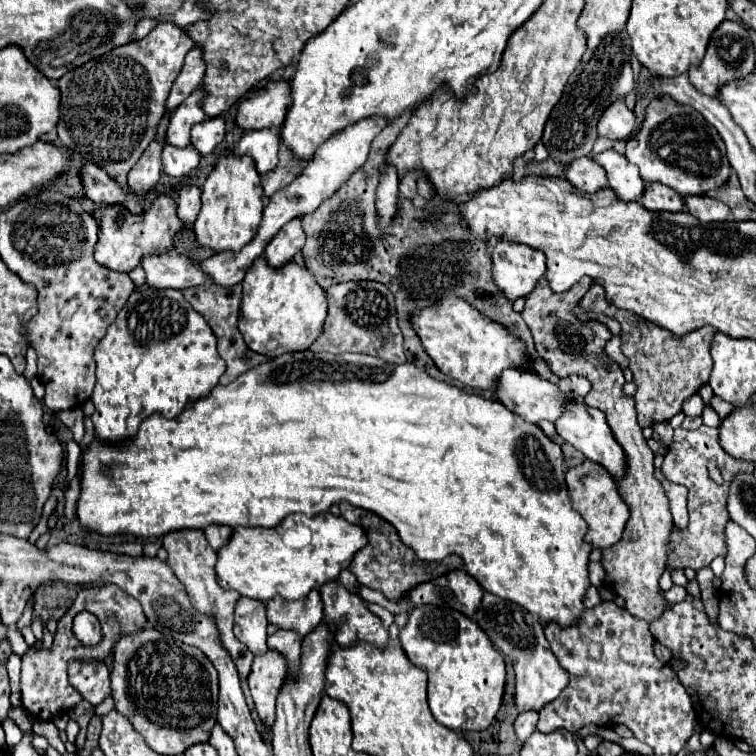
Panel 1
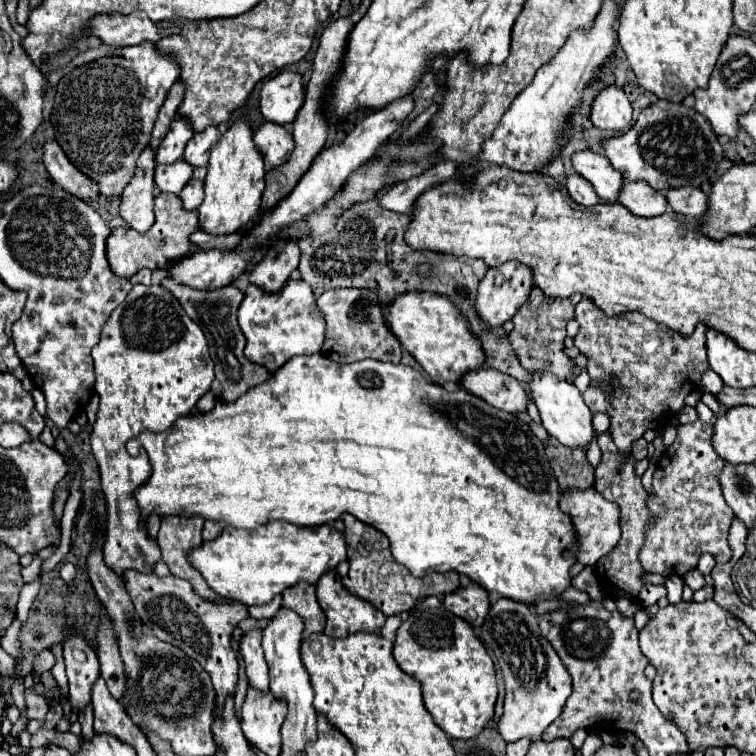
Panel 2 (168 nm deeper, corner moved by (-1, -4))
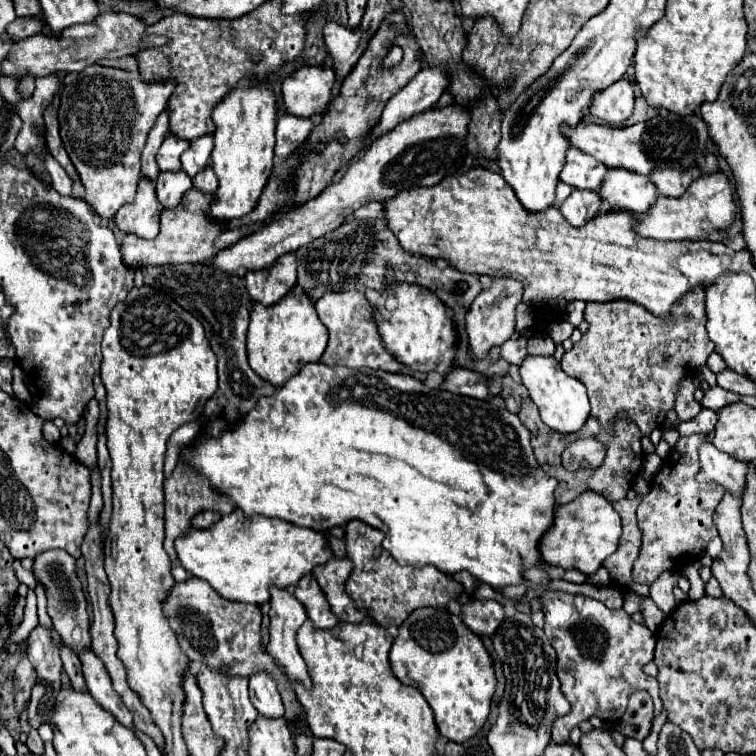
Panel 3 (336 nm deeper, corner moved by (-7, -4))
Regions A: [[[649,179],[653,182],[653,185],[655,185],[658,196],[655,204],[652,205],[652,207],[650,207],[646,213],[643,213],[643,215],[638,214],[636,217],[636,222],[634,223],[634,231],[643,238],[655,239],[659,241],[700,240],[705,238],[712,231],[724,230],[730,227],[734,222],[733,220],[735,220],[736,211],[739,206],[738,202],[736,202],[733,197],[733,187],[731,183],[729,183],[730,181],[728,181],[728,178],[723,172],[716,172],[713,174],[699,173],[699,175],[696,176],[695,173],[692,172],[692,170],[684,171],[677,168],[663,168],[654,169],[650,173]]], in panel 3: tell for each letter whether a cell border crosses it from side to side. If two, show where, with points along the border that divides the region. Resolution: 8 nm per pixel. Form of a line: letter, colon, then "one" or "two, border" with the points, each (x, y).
A: two, border (696, 176), (686, 190), (678, 196), (658, 196)

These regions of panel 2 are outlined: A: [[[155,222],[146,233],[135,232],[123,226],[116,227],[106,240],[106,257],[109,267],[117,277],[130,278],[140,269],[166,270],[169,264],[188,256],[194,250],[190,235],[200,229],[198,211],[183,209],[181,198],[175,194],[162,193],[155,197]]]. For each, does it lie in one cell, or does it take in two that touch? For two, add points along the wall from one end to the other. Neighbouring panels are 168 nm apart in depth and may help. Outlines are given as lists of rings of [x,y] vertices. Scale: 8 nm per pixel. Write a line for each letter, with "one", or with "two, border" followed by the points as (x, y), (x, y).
A: one

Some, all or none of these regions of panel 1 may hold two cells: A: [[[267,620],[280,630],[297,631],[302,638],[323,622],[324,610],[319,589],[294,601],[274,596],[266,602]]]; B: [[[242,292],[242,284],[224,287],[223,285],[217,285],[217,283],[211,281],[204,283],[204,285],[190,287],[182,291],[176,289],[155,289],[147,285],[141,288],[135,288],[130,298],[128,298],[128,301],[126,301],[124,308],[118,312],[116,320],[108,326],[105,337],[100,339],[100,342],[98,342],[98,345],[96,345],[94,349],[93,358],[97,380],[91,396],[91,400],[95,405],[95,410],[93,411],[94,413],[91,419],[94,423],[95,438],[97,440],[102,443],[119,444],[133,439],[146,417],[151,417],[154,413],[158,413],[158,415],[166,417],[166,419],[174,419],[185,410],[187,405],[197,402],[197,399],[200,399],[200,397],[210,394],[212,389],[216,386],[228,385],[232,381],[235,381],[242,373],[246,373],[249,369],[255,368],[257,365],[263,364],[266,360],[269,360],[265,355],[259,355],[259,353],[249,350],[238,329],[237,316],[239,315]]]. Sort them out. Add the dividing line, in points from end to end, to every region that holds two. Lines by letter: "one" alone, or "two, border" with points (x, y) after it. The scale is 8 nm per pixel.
A: one
B: two, border (182, 291), (215, 336), (216, 350), (225, 362), (219, 384)

